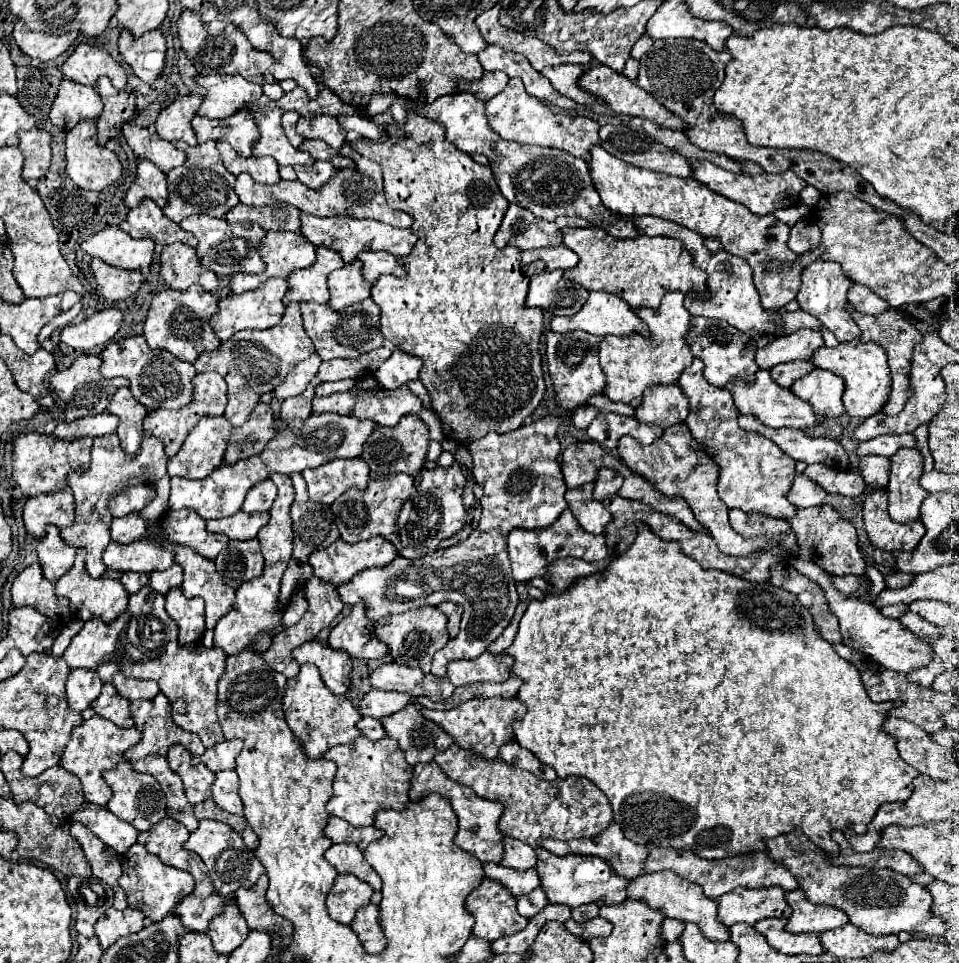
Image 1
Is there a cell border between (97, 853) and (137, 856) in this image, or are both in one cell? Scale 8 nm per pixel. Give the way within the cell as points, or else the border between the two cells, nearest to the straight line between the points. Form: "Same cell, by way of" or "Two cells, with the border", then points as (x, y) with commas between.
Two cells, with the border (119, 855), (122, 876), (118, 879), (118, 883), (124, 890), (124, 893), (126, 893), (129, 906)

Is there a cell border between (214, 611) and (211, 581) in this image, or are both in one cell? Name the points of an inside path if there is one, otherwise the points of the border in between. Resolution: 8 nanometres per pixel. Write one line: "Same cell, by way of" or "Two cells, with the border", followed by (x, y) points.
Same cell, by way of (218, 596)

